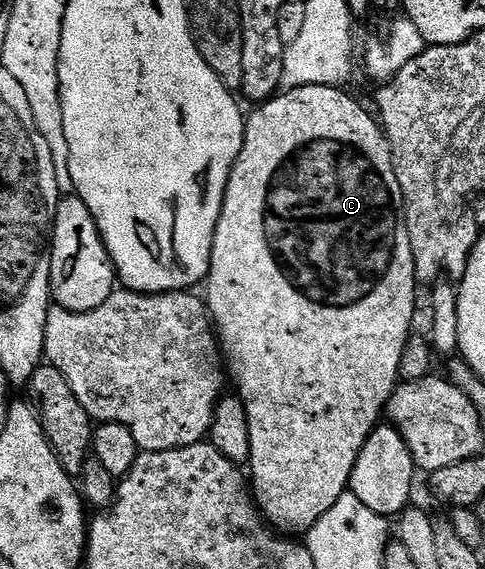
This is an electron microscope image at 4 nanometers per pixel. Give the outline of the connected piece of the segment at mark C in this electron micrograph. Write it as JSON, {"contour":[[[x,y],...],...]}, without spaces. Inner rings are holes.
{"contour":[[[314,84],[313,86],[305,86],[304,88],[283,90],[272,96],[270,100],[260,103],[258,107],[256,107],[259,109],[257,109],[252,116],[250,113],[250,115],[246,117],[241,154],[235,159],[235,165],[233,166],[231,177],[227,183],[227,189],[225,190],[225,198],[221,206],[221,218],[217,222],[217,230],[213,238],[211,269],[207,272],[205,281],[205,289],[207,288],[207,292],[205,291],[207,311],[211,313],[211,319],[214,323],[215,331],[221,345],[221,351],[225,357],[225,364],[229,369],[230,379],[231,376],[235,379],[235,384],[239,387],[236,388],[237,394],[245,406],[245,414],[249,414],[249,446],[251,447],[249,484],[253,489],[255,503],[258,504],[259,511],[263,513],[267,523],[283,534],[307,533],[310,528],[315,525],[317,518],[321,518],[321,514],[325,514],[325,510],[333,510],[337,498],[341,498],[341,494],[348,491],[351,475],[353,474],[353,466],[357,462],[357,458],[361,454],[361,450],[365,446],[369,434],[373,434],[373,430],[378,428],[381,421],[384,419],[387,404],[391,401],[391,396],[401,383],[399,379],[401,353],[405,351],[405,342],[408,336],[412,335],[413,328],[411,328],[411,323],[415,320],[415,287],[417,287],[417,281],[415,279],[415,255],[413,254],[411,243],[409,242],[407,219],[403,213],[401,182],[397,182],[397,174],[395,173],[393,162],[391,161],[391,148],[387,144],[387,136],[383,132],[378,119],[376,119],[372,113],[370,116],[353,97],[346,96],[343,91],[344,89],[342,87],[332,86],[330,84]]]}

